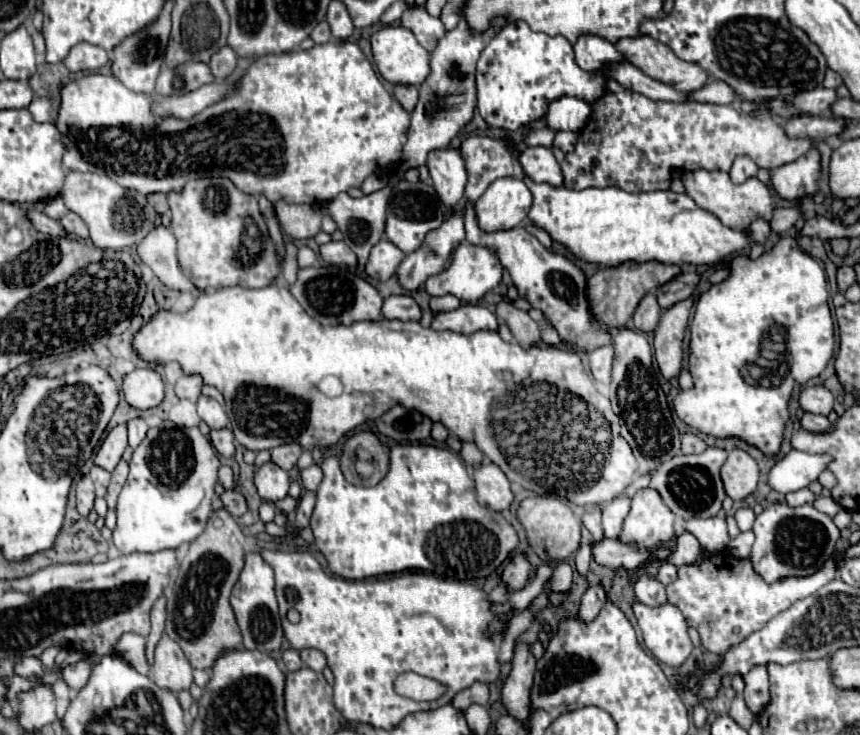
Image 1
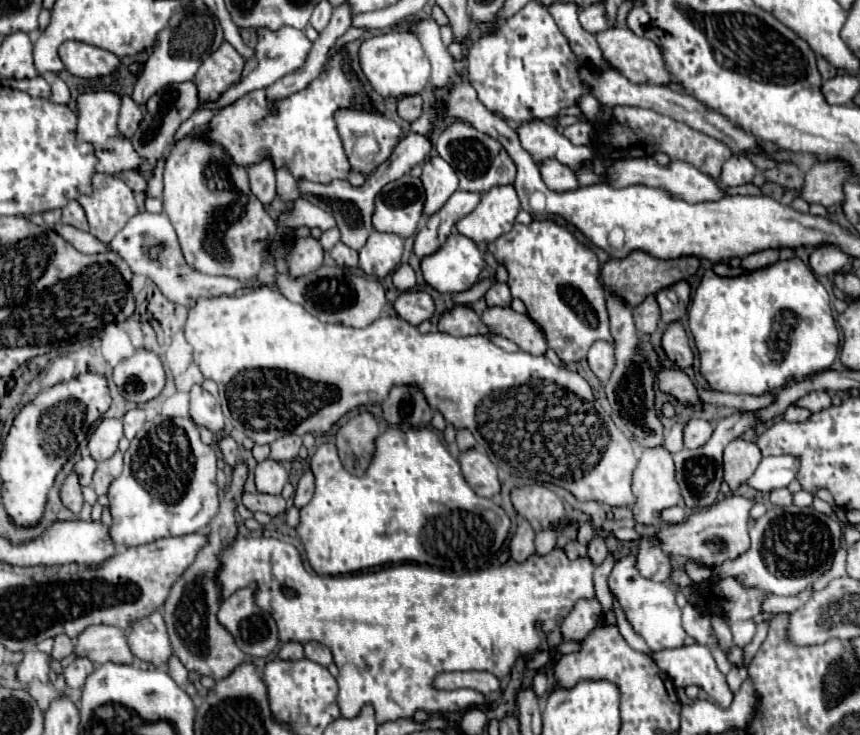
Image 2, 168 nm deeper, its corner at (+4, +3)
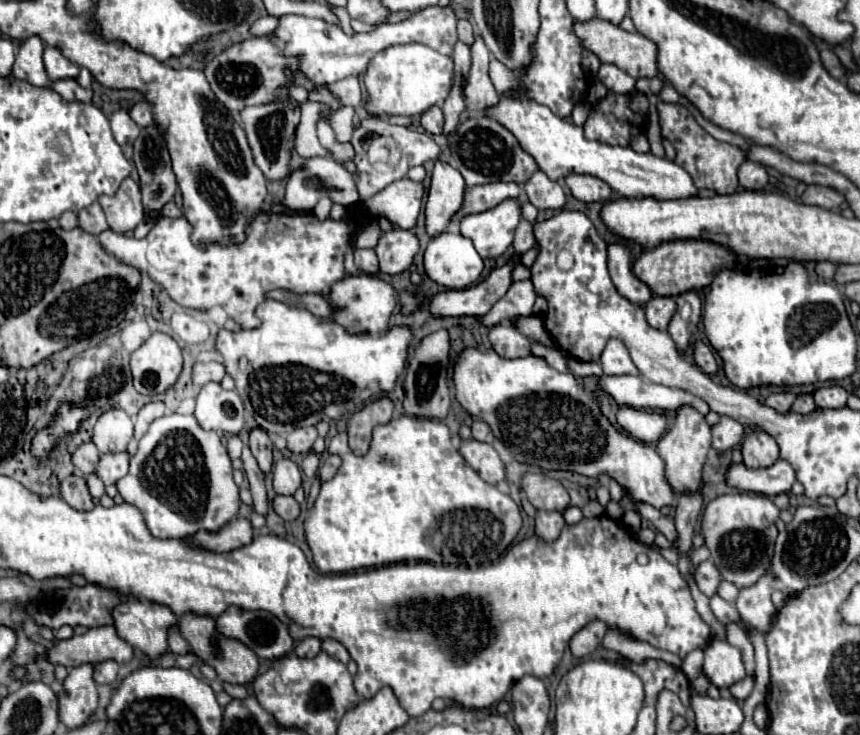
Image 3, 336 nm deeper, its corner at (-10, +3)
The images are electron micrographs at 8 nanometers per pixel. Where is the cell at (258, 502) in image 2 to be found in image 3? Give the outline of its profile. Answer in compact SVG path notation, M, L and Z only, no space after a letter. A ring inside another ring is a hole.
M275 496L273 498L273 510L283 518L283 520L295 520L299 516L299 504L293 496Z

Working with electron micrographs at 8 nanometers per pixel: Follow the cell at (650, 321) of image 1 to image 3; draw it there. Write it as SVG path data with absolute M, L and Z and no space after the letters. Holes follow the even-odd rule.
M653 296L645 304L647 322L649 322L649 326L653 326L657 330L667 330L675 310L677 310L677 306L675 306L673 298L665 298L665 296Z

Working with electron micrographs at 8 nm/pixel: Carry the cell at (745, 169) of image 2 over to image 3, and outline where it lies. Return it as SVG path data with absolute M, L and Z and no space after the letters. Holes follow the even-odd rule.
M745 160L739 168L739 184L745 190L761 190L767 184L769 176L765 172L763 166L759 166L757 162Z

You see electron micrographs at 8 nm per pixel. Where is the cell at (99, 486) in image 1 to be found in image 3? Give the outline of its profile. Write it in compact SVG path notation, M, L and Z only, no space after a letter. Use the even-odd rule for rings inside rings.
M87 442L83 446L77 448L77 452L73 454L73 464L77 470L81 470L85 476L93 474L97 470L97 464L99 464L99 450L95 448L93 442Z

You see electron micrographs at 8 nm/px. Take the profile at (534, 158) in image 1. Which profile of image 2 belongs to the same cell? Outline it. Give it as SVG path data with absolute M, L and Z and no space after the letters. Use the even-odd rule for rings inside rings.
M545 160L539 166L539 172L541 172L541 178L547 184L547 188L553 192L569 192L569 190L581 188L575 172L567 166L559 164L557 160Z

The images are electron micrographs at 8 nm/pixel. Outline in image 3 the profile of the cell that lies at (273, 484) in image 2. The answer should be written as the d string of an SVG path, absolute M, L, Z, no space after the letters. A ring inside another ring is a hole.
M281 458L273 466L273 488L277 494L295 494L295 490L302 485L301 468L289 460Z

